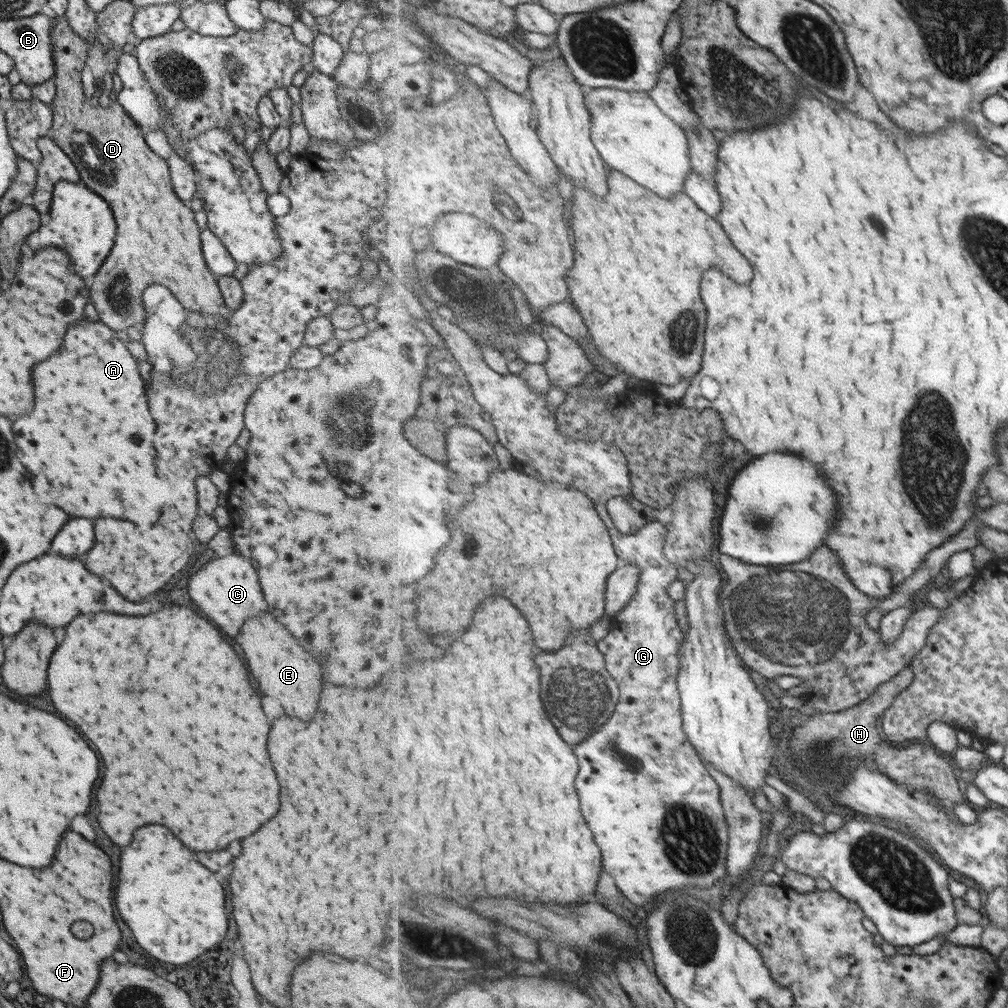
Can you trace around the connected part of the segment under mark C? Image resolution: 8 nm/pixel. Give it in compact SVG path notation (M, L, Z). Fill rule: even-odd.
M232 552L209 559L207 564L201 566L201 570L189 576L187 592L199 610L229 636L239 632L245 619L259 616L268 608L258 583L257 570L244 556Z

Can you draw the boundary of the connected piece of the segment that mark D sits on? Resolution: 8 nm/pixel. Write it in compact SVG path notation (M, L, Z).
M61 15L53 19L49 31L50 47L54 64L52 82L55 84L55 96L49 105L52 110L52 123L49 138L76 166L81 182L105 202L116 224L116 233L112 249L107 258L88 281L88 296L97 312L98 320L111 330L140 328L145 318L141 295L149 283L157 283L169 289L169 292L184 306L185 310L217 318L226 322L230 310L225 308L215 276L204 263L200 249L200 230L193 221L193 214L173 192L170 172L166 160L153 153L143 141L141 129L117 103L100 108L87 102L81 85L80 70L85 66L87 48L93 39L82 39L75 34Z

